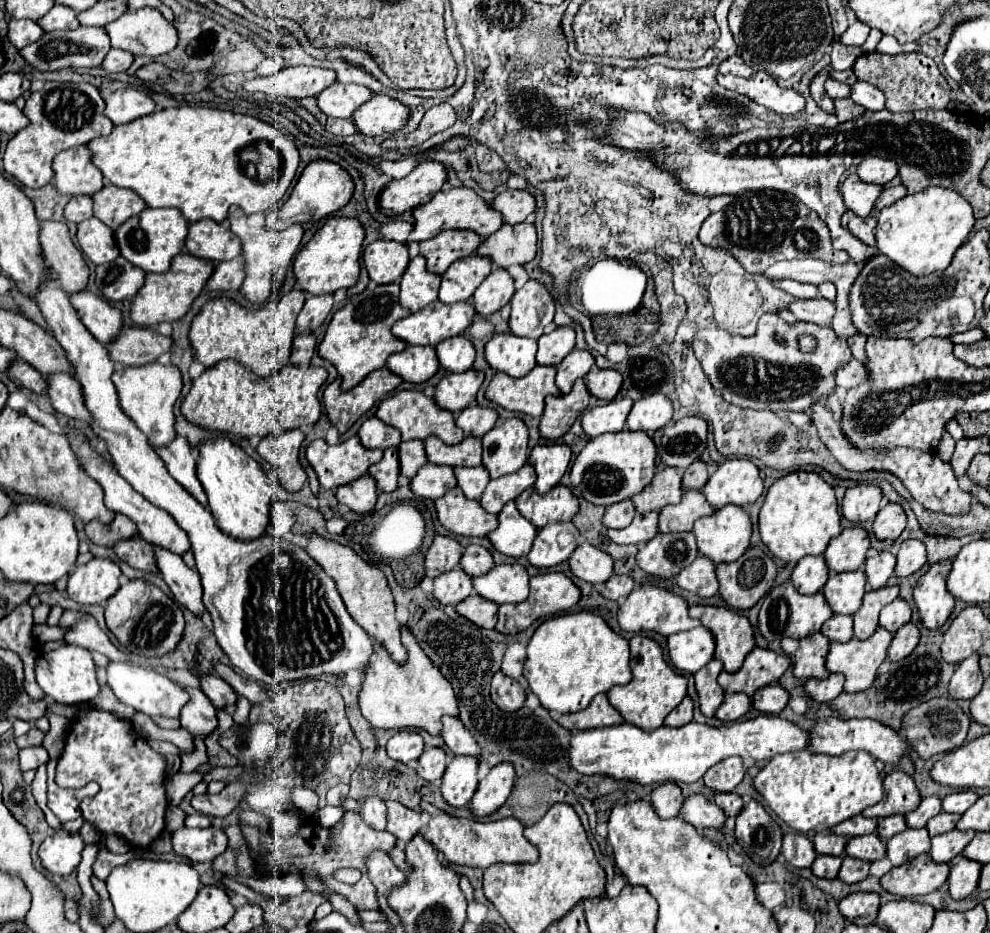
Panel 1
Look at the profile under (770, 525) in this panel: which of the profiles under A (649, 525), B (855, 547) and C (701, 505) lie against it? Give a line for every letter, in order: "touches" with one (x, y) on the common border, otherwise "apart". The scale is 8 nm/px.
A: apart
B: touches (831, 539)
C: apart

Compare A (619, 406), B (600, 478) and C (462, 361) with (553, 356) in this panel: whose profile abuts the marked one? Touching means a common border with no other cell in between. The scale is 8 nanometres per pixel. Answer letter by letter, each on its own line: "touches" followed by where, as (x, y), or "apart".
A: apart
B: apart
C: apart

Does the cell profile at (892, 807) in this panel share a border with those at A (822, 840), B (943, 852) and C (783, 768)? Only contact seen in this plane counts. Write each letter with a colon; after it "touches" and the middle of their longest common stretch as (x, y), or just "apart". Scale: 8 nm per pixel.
A: apart
B: apart
C: touches (880, 800)

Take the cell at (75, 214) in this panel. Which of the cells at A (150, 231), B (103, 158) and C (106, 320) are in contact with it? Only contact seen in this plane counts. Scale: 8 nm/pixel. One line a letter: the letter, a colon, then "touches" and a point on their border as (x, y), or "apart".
A: apart
B: apart
C: apart

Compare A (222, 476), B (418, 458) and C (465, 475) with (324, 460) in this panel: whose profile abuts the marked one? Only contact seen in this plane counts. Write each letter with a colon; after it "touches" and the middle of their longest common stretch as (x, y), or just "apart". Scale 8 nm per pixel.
A: apart
B: apart
C: apart

